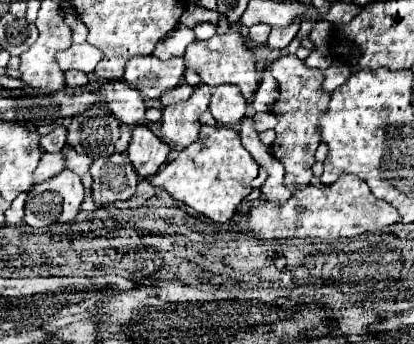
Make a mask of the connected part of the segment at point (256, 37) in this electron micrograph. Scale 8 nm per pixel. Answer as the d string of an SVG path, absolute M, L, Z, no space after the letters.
M258 23L258 25L250 27L250 31L248 31L248 37L250 37L250 41L256 47L258 45L264 45L266 39L268 39L268 35L270 35L270 25L264 25L264 23Z

